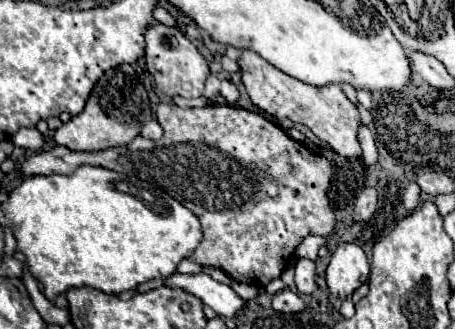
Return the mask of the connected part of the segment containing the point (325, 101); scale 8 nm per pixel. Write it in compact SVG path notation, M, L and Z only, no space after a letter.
M244 50L240 60L240 72L242 82L246 86L246 92L250 100L264 112L276 116L276 118L288 118L296 124L308 126L320 140L330 144L330 148L340 156L362 156L362 148L356 140L356 130L360 126L360 114L358 108L346 98L340 84L326 84L326 86L312 86L306 82L300 82L270 62L266 62L262 56L258 56L252 50Z

